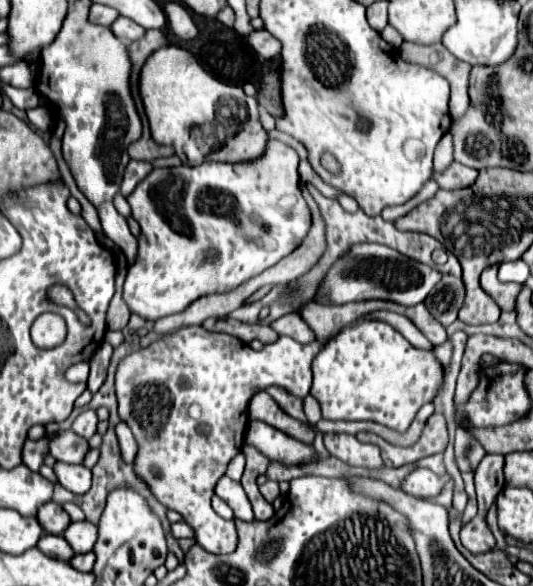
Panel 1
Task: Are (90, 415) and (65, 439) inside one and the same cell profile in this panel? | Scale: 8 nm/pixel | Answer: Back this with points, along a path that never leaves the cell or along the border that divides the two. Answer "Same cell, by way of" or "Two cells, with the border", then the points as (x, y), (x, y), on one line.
Two cells, with the border (72, 429), (78, 436), (81, 436), (82, 438), (85, 438), (88, 441)

